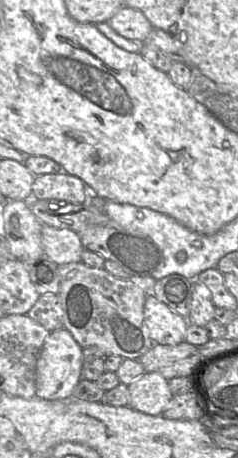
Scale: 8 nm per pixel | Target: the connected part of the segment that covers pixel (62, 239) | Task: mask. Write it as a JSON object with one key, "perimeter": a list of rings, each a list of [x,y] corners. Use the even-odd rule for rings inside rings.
{"perimeter":[[[43,224],[41,240],[45,258],[57,265],[81,262],[85,248],[76,232]]]}

